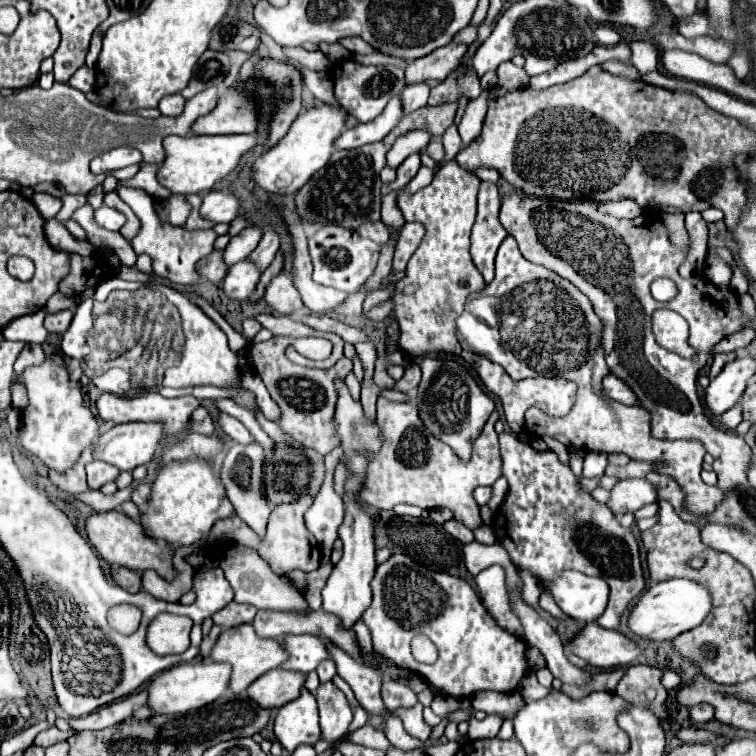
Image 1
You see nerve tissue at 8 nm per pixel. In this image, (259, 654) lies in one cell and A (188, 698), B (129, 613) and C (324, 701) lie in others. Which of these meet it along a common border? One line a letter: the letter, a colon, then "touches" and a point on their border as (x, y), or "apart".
A: touches (230, 670)
B: apart
C: apart

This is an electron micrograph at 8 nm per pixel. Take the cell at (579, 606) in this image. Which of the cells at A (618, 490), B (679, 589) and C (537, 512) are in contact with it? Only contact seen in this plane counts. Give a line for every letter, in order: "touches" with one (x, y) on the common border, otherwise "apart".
A: apart
B: apart
C: touches (578, 571)

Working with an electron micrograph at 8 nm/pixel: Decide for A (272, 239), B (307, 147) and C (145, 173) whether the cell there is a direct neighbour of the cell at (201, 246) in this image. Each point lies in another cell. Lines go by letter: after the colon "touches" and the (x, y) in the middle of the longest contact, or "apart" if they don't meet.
A: apart
B: apart
C: touches (138, 188)

